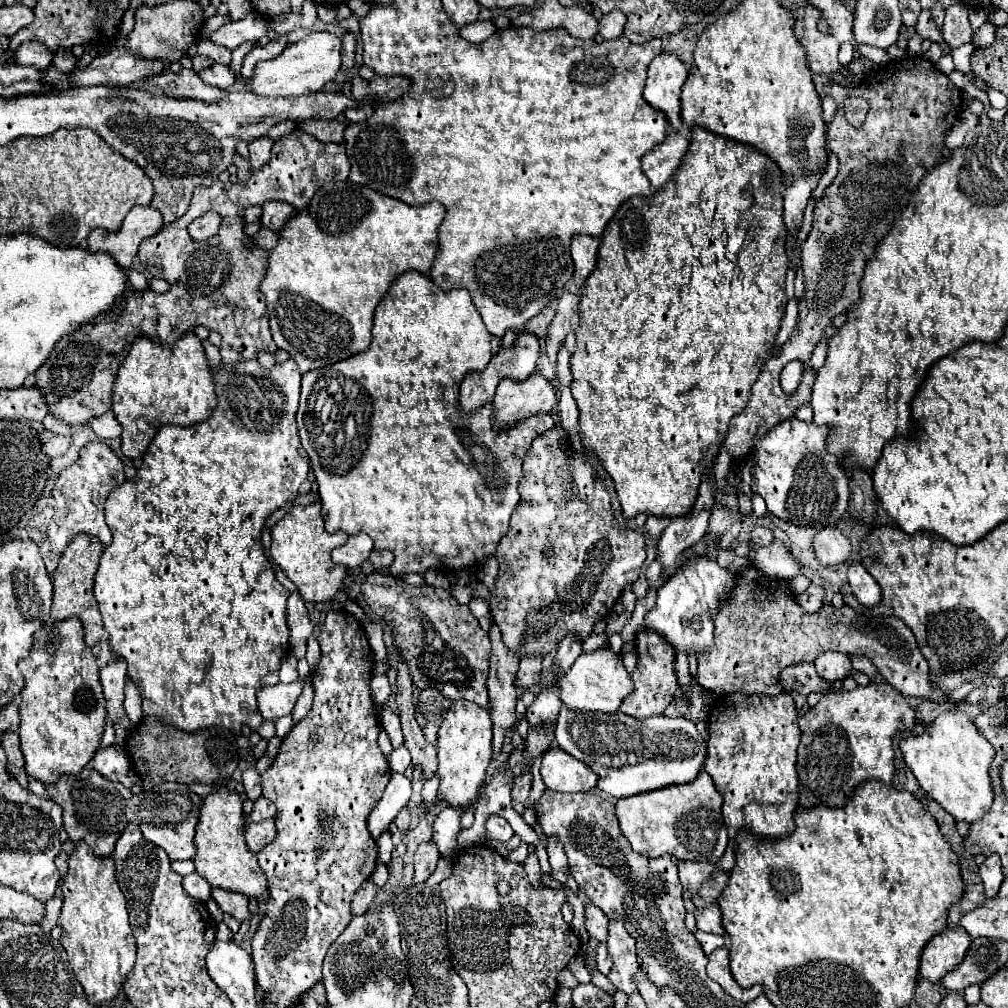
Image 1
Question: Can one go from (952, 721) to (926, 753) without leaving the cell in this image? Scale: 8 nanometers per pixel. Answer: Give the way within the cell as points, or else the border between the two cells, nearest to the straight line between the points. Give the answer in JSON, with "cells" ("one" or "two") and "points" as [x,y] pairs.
{"cells":"one","points":[[936,745]]}

